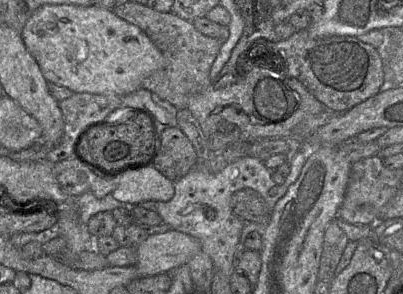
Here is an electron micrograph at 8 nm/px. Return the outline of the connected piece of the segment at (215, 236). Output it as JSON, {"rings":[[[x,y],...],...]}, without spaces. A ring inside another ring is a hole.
{"rings":[[[308,142],[291,143],[291,150],[286,153],[290,173],[280,185],[277,185],[272,179],[272,171],[274,170],[268,169],[264,165],[264,161],[246,156],[228,164],[218,173],[203,172],[196,168],[191,169],[184,177],[173,183],[174,195],[167,202],[147,200],[139,204],[125,204],[116,200],[112,194],[97,198],[91,192],[86,192],[75,199],[80,221],[87,224],[90,218],[99,212],[112,212],[119,207],[133,209],[135,205],[139,205],[158,213],[163,223],[170,225],[172,229],[196,238],[201,243],[201,250],[212,260],[214,271],[230,277],[234,272],[235,255],[244,243],[246,236],[250,232],[258,231],[263,237],[265,231],[265,224],[244,222],[233,213],[230,206],[232,195],[241,189],[251,188],[263,197],[269,209],[272,210],[276,202],[298,179],[304,164],[312,154],[313,148],[316,147],[312,147]]]}

